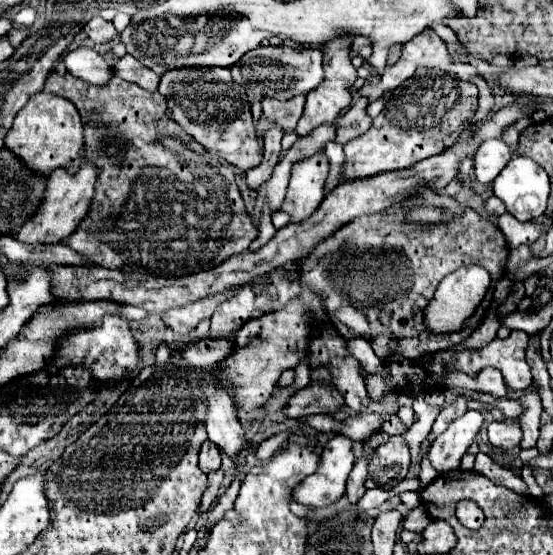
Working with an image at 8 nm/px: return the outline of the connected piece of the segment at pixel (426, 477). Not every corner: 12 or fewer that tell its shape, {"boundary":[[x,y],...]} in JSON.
{"boundary":[[428,457],[422,459],[422,485],[426,487],[436,479],[438,471],[432,469]]}

